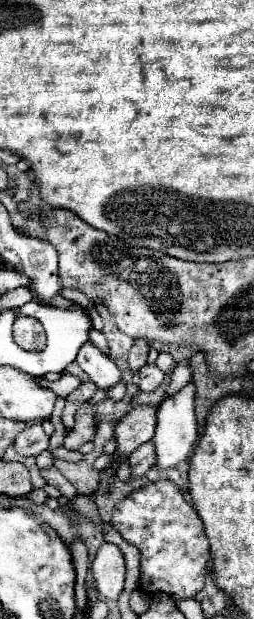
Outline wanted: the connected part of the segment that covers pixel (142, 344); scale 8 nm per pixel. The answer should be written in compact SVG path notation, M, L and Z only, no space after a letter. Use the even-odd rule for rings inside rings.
M136 339L132 349L130 349L130 369L132 371L140 371L142 365L146 365L148 359L148 351L150 351L150 341L148 339Z

